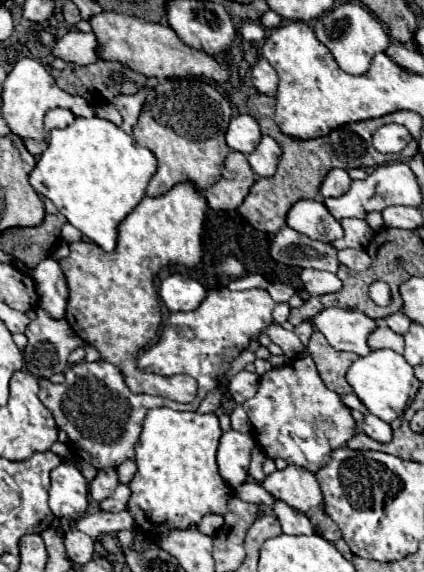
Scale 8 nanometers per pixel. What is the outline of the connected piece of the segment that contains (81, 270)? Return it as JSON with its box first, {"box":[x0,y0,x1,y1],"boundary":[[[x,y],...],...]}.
{"box":[58,183,244,403],"boundary":[[[180,183],[172,187],[166,195],[162,197],[144,197],[132,213],[128,213],[122,223],[118,225],[118,239],[116,239],[116,249],[112,253],[102,251],[96,243],[92,241],[78,241],[70,243],[70,255],[60,259],[58,265],[62,273],[66,275],[70,297],[68,297],[68,307],[66,307],[66,321],[72,327],[72,331],[92,345],[102,361],[112,363],[118,367],[124,375],[124,383],[132,393],[148,393],[148,395],[162,395],[180,403],[190,403],[196,397],[196,381],[192,377],[186,377],[186,381],[176,381],[168,379],[168,385],[160,385],[158,375],[148,375],[136,367],[136,355],[150,345],[150,341],[156,339],[156,333],[162,323],[162,315],[158,301],[156,288],[154,287],[154,275],[157,275],[162,266],[184,265],[188,269],[202,269],[212,275],[226,275],[226,277],[242,277],[244,275],[244,259],[230,253],[224,257],[218,257],[212,265],[205,267],[202,262],[203,246],[202,233],[204,226],[204,209],[206,209],[206,197],[194,189],[192,183]]]}

